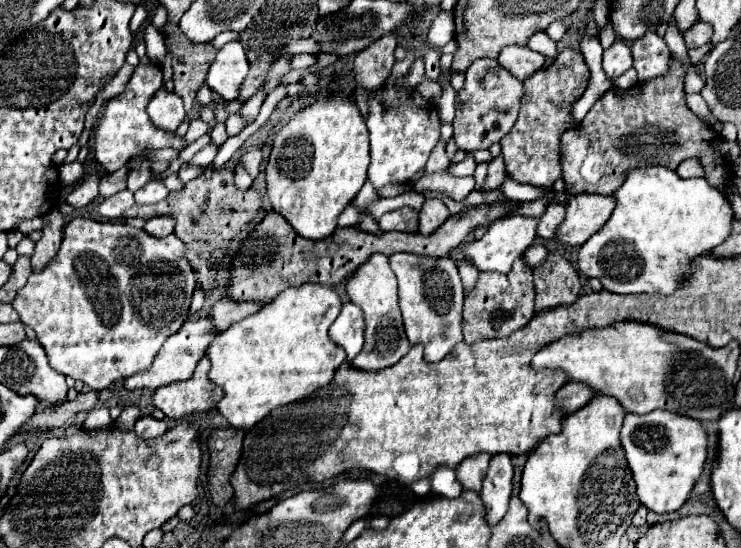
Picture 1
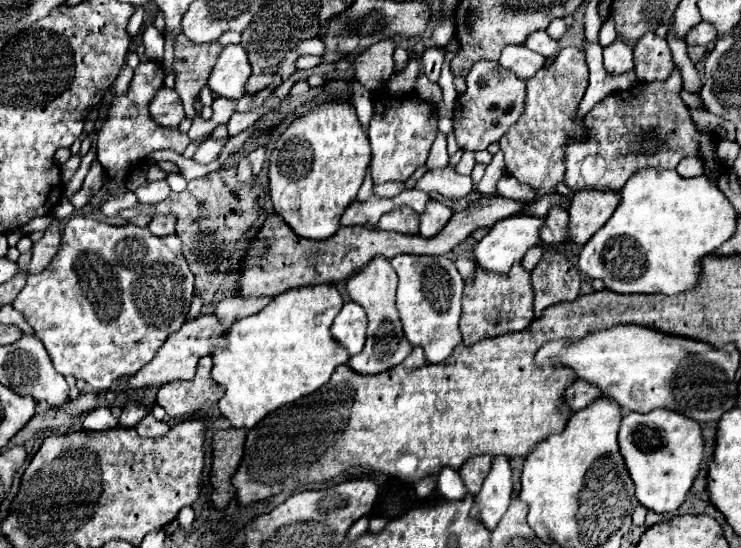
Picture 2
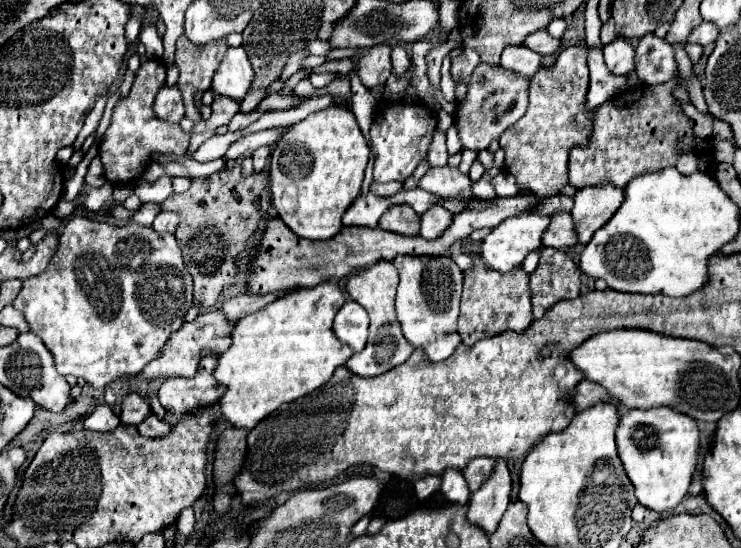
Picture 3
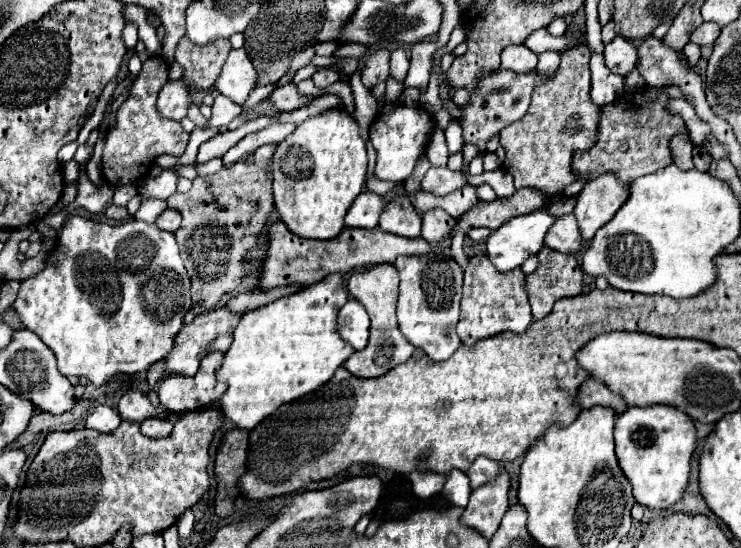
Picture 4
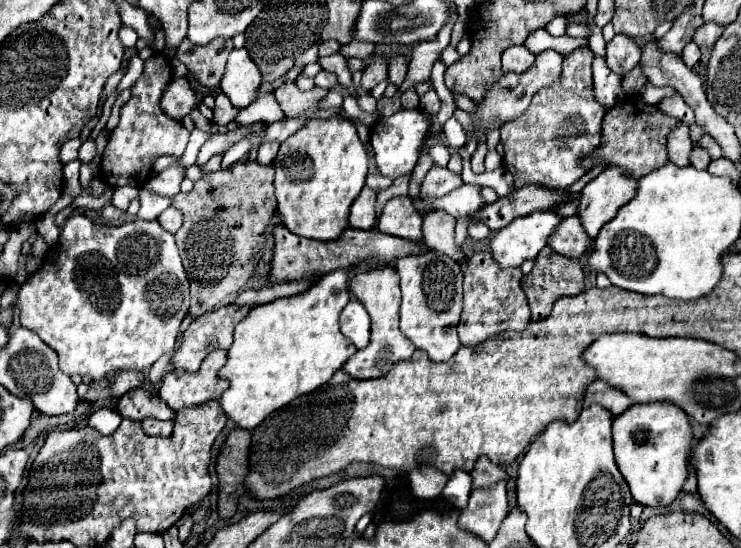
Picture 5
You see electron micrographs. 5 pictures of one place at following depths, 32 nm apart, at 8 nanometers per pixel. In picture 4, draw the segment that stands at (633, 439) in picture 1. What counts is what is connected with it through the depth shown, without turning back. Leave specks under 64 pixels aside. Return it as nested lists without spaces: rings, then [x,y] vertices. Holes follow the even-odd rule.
[[[652,404],[652,406],[644,406],[644,408],[632,406],[616,418],[614,444],[616,444],[618,464],[624,472],[624,476],[630,480],[632,494],[638,504],[642,504],[646,508],[664,510],[664,508],[670,508],[674,502],[678,502],[678,498],[686,490],[688,476],[690,476],[690,464],[694,460],[694,452],[698,446],[696,444],[696,428],[684,412],[680,412],[678,408],[668,406],[668,404]]]

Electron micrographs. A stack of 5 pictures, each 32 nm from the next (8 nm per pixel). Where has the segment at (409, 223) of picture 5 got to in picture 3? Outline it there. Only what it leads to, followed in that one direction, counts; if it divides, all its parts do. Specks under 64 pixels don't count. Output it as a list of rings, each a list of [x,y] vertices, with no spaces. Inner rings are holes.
[[[398,204],[384,212],[378,226],[396,234],[416,236],[420,232],[420,216],[408,204]]]

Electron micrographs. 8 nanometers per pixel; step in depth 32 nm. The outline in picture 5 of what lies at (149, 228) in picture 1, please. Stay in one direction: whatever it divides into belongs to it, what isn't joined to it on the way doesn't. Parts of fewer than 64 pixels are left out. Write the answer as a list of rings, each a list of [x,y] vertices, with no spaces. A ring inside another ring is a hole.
[[[168,208],[168,210],[164,210],[160,216],[158,216],[158,220],[160,220],[160,226],[164,228],[164,230],[168,230],[168,232],[172,232],[172,234],[176,234],[178,232],[178,228],[182,226],[182,220],[184,220],[184,216],[182,216],[182,212],[180,210],[176,210],[176,208]]]

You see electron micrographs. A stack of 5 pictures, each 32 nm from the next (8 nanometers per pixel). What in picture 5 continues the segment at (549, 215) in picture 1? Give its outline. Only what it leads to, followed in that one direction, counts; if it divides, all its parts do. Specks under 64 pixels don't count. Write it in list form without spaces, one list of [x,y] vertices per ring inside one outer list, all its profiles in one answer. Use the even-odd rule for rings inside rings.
[[[570,216],[562,220],[560,228],[556,230],[556,236],[552,236],[550,240],[550,248],[558,254],[580,260],[592,248],[592,238],[586,234],[580,218]]]

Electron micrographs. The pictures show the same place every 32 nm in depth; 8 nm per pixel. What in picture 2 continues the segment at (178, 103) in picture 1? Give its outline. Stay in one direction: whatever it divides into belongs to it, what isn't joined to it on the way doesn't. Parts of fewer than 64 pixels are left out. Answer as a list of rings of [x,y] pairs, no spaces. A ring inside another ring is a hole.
[[[160,88],[160,92],[156,94],[156,98],[150,104],[150,112],[154,116],[154,120],[158,124],[164,124],[168,128],[176,128],[180,124],[180,120],[184,118],[184,108],[182,108],[182,100],[178,96],[178,92],[174,92],[174,88]]]

